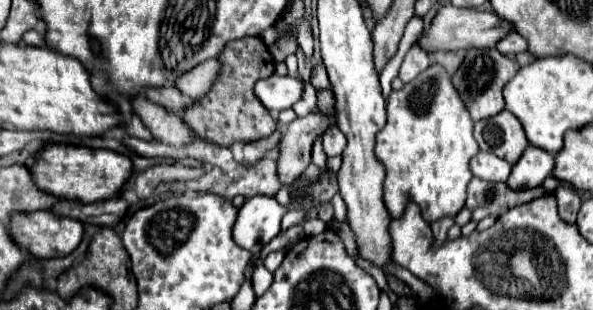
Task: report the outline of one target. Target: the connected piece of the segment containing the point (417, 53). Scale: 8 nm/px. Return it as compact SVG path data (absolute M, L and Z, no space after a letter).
M415 43L415 45L409 49L409 53L405 55L405 59L403 59L403 65L401 65L401 69L399 69L399 77L401 77L401 81L409 83L409 81L413 81L419 73L423 73L429 65L431 65L431 55L429 55L419 43Z

